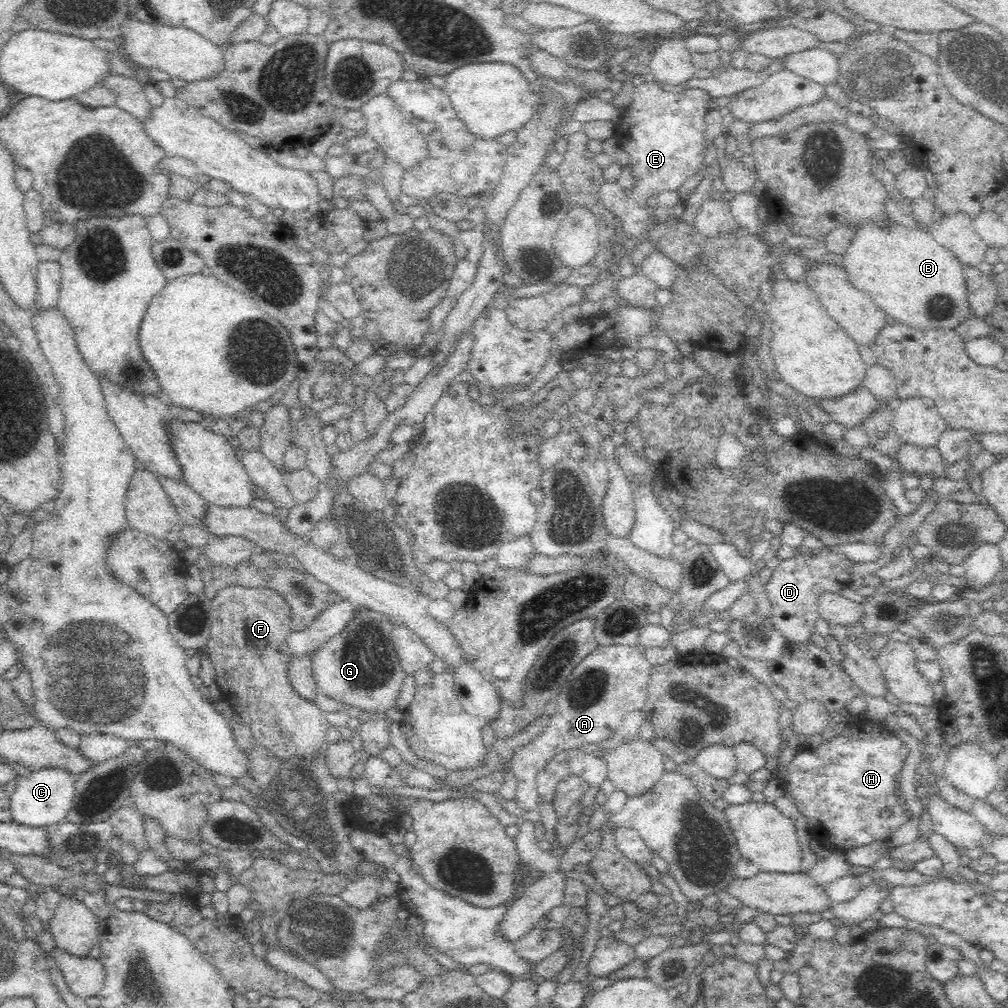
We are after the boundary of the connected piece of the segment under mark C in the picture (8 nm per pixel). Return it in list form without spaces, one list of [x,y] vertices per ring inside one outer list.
[[[60,768],[32,771],[27,777],[19,778],[13,794],[9,796],[12,822],[33,828],[45,828],[56,822],[65,822],[68,811],[73,808],[75,780],[76,776]]]

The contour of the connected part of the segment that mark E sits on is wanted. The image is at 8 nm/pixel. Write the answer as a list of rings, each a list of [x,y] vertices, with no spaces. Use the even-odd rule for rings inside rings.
[[[656,80],[644,81],[633,87],[633,102],[623,111],[615,124],[614,137],[618,146],[628,153],[631,175],[636,184],[628,200],[614,202],[614,216],[619,220],[623,237],[637,239],[645,244],[648,224],[647,201],[665,191],[678,191],[686,180],[696,174],[707,162],[704,146],[705,118],[711,96],[702,89],[691,88],[684,92],[668,92]],[[638,210],[642,212],[642,220]]]

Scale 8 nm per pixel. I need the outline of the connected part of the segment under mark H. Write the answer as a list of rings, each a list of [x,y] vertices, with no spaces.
[[[864,713],[846,715],[847,727],[830,742],[824,741],[818,748],[801,748],[786,768],[785,792],[792,796],[799,814],[804,816],[809,837],[834,850],[850,850],[859,846],[886,842],[902,825],[910,820],[911,813],[894,793],[899,772],[903,768],[909,749],[893,732],[872,732],[874,722],[864,720]]]

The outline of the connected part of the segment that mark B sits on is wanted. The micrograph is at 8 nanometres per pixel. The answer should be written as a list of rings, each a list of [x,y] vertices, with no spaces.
[[[892,220],[870,222],[858,227],[842,258],[842,268],[850,283],[867,292],[872,302],[888,314],[890,323],[904,322],[920,331],[932,327],[950,330],[964,319],[974,317],[968,302],[964,266],[952,251],[934,242],[926,230],[904,228]]]

